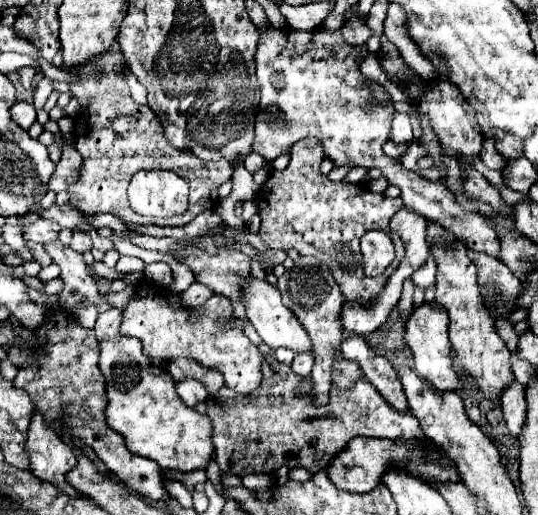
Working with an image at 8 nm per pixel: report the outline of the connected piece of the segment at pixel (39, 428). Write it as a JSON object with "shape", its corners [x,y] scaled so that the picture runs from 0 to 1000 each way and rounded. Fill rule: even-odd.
{"shape":[[[63,804],[56,819],[48,870],[59,893],[59,917],[74,932],[100,940],[130,963],[152,963],[123,936],[123,920],[138,913],[145,897],[138,874],[123,858],[115,858],[112,847],[100,843],[100,835],[93,835],[93,827],[86,827],[78,804]]]}

